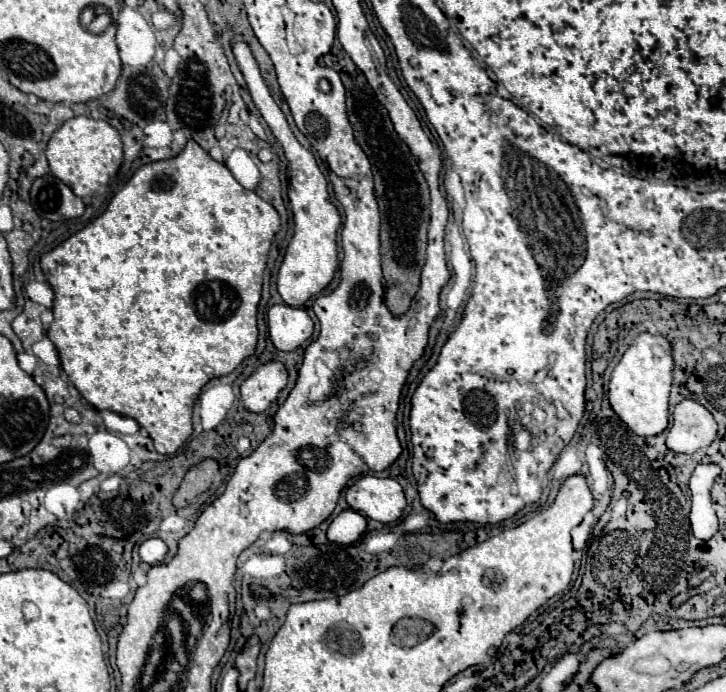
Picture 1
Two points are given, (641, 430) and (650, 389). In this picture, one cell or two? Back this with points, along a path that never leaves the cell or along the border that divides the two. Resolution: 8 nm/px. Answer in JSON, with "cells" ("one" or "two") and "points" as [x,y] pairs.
{"cells":"one","points":[[643,411]]}

